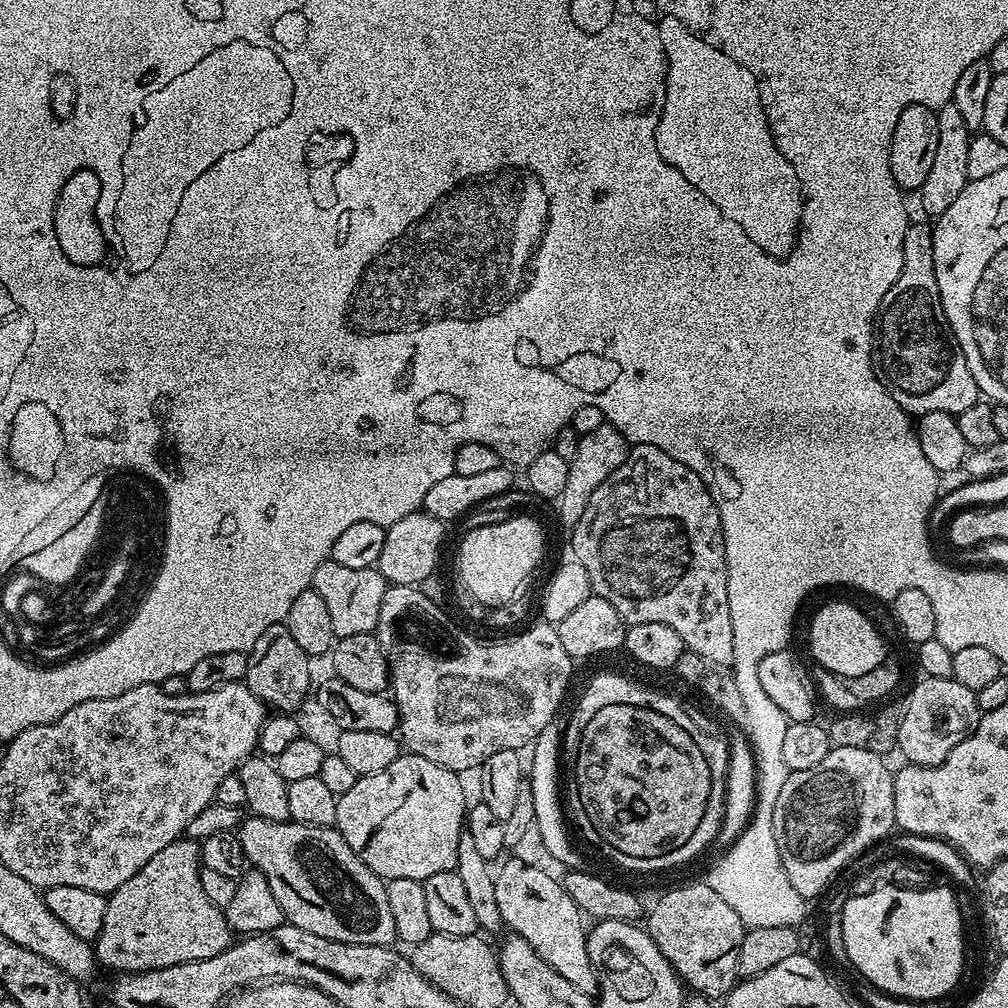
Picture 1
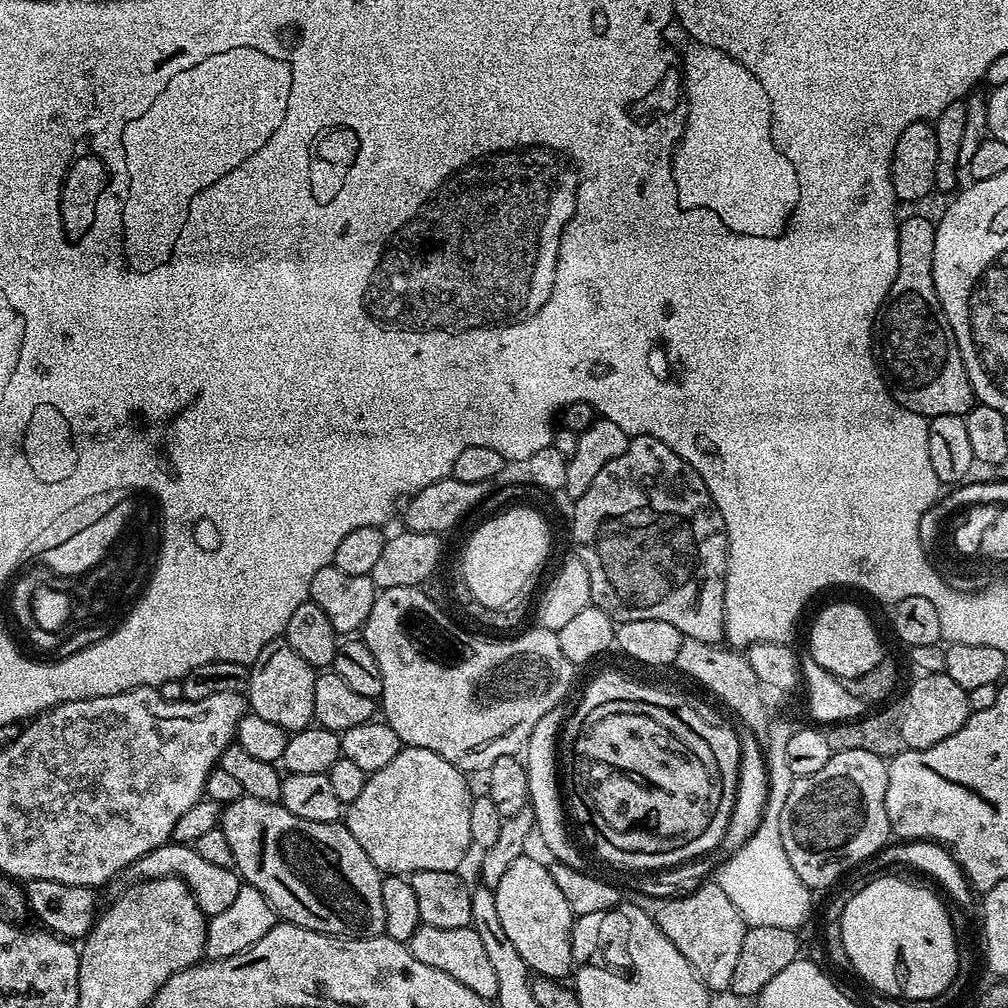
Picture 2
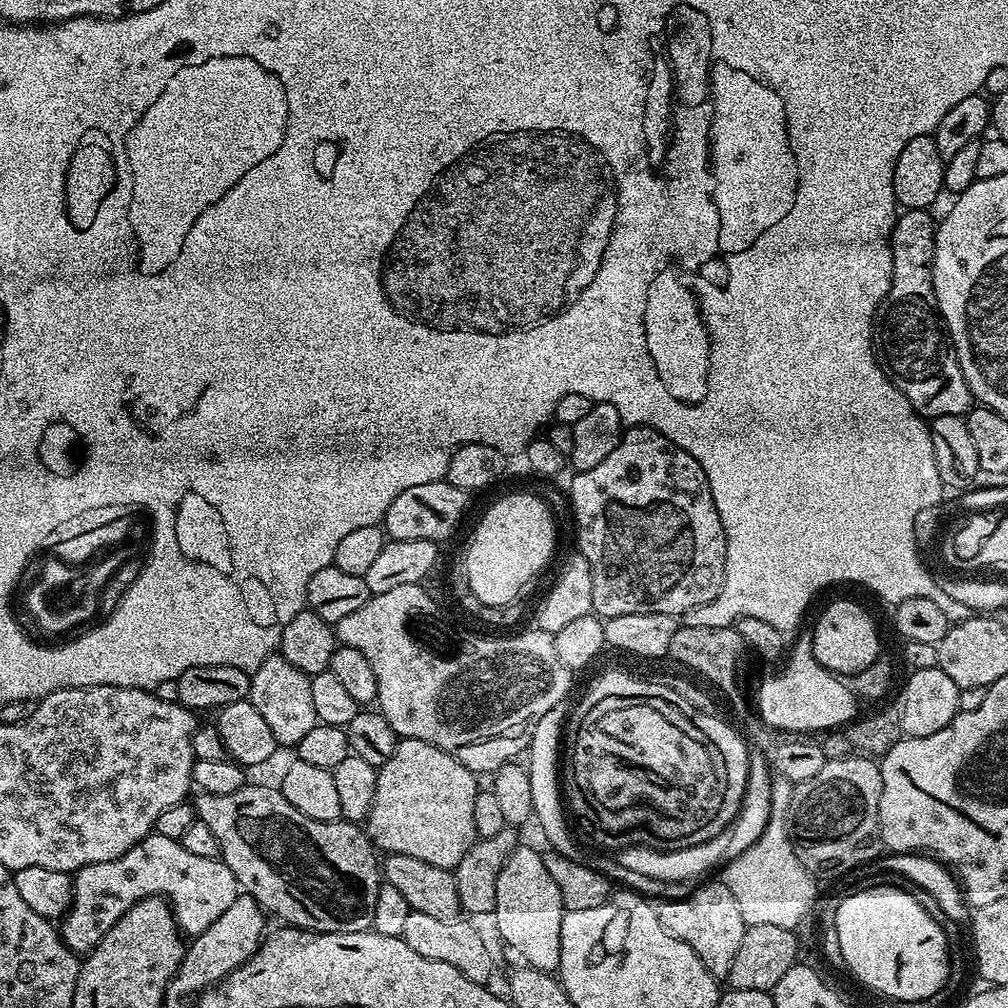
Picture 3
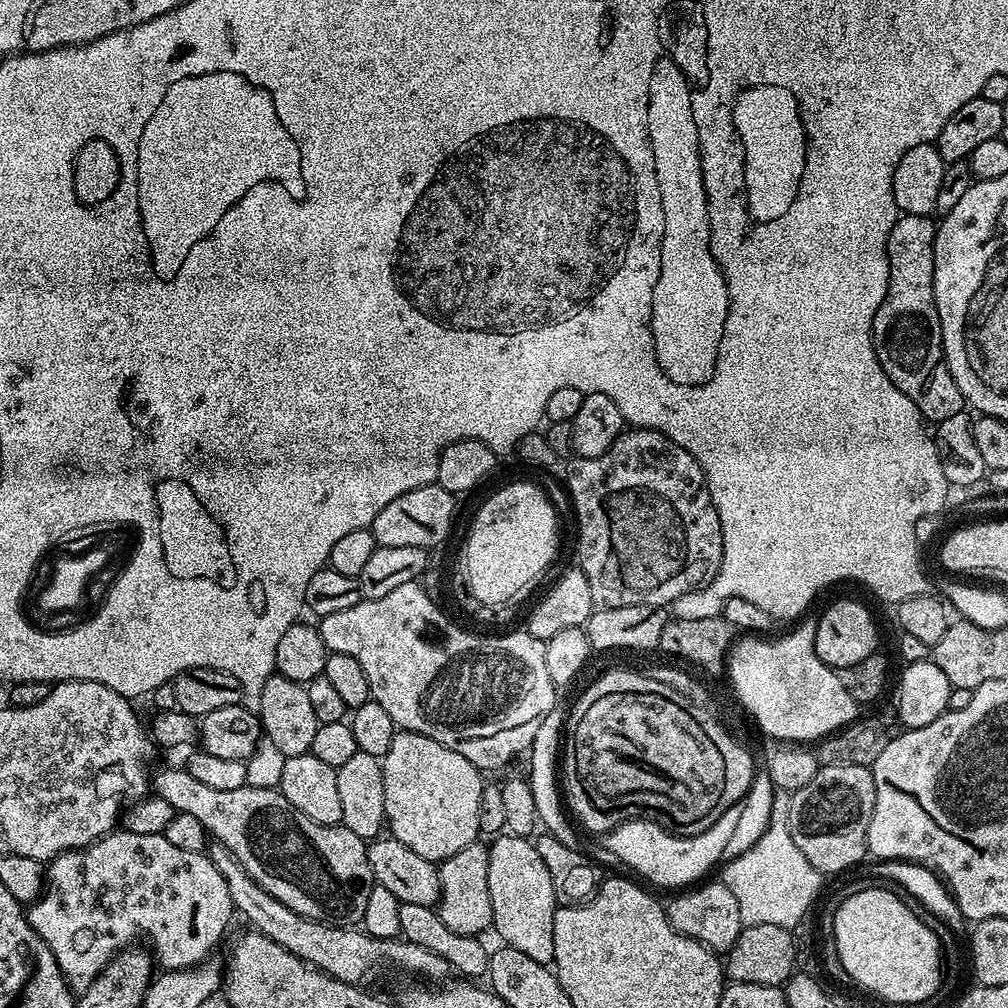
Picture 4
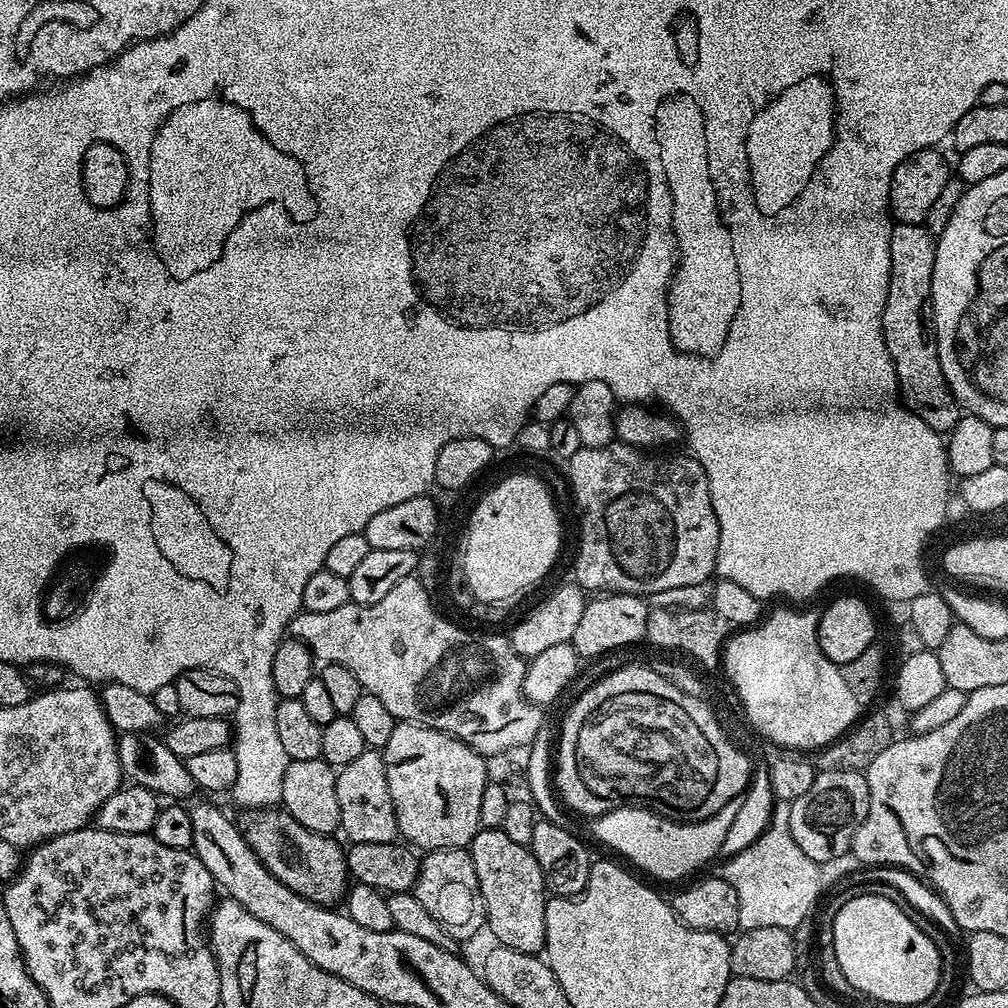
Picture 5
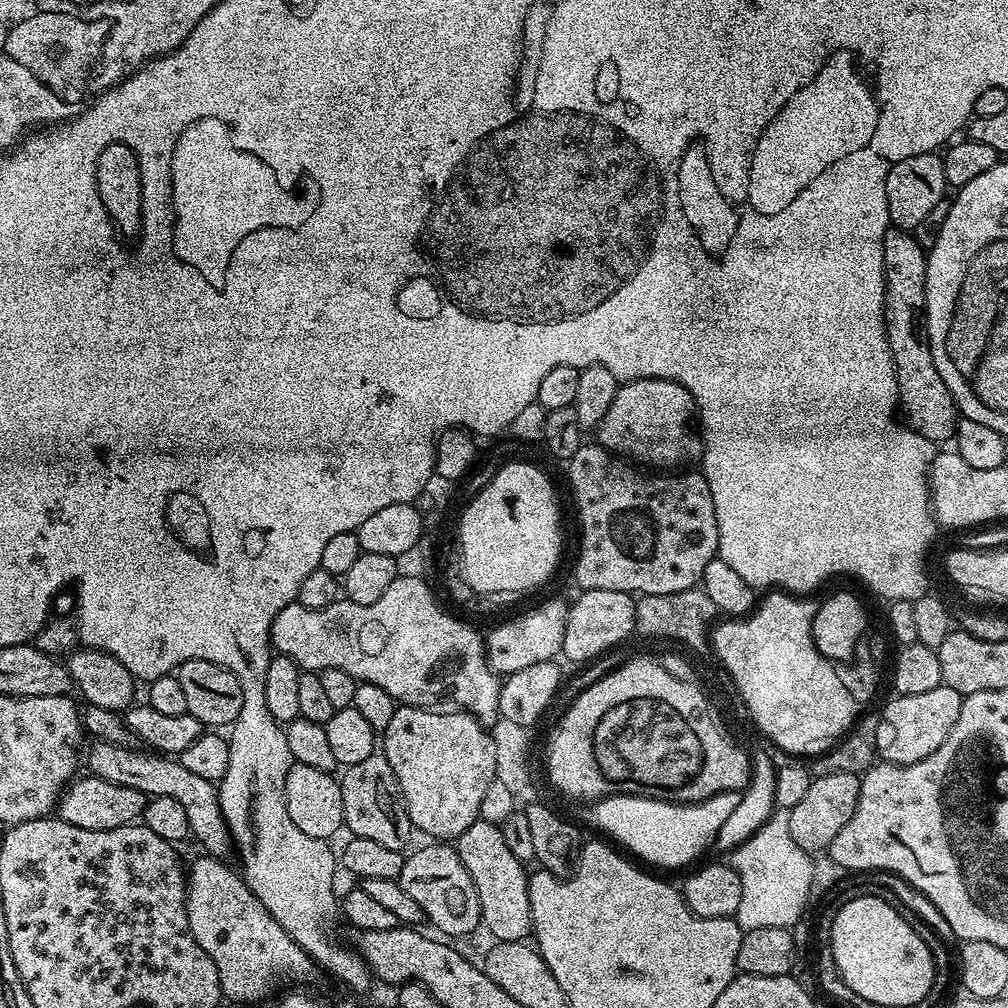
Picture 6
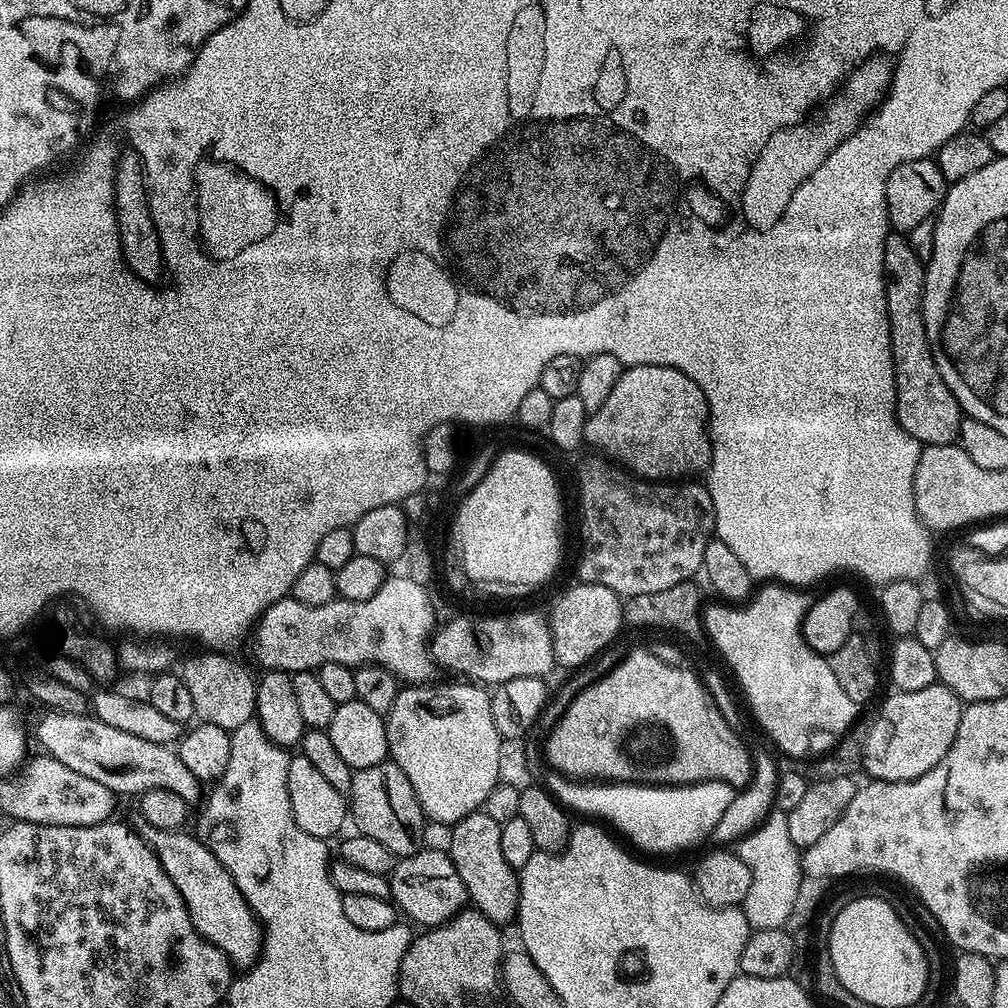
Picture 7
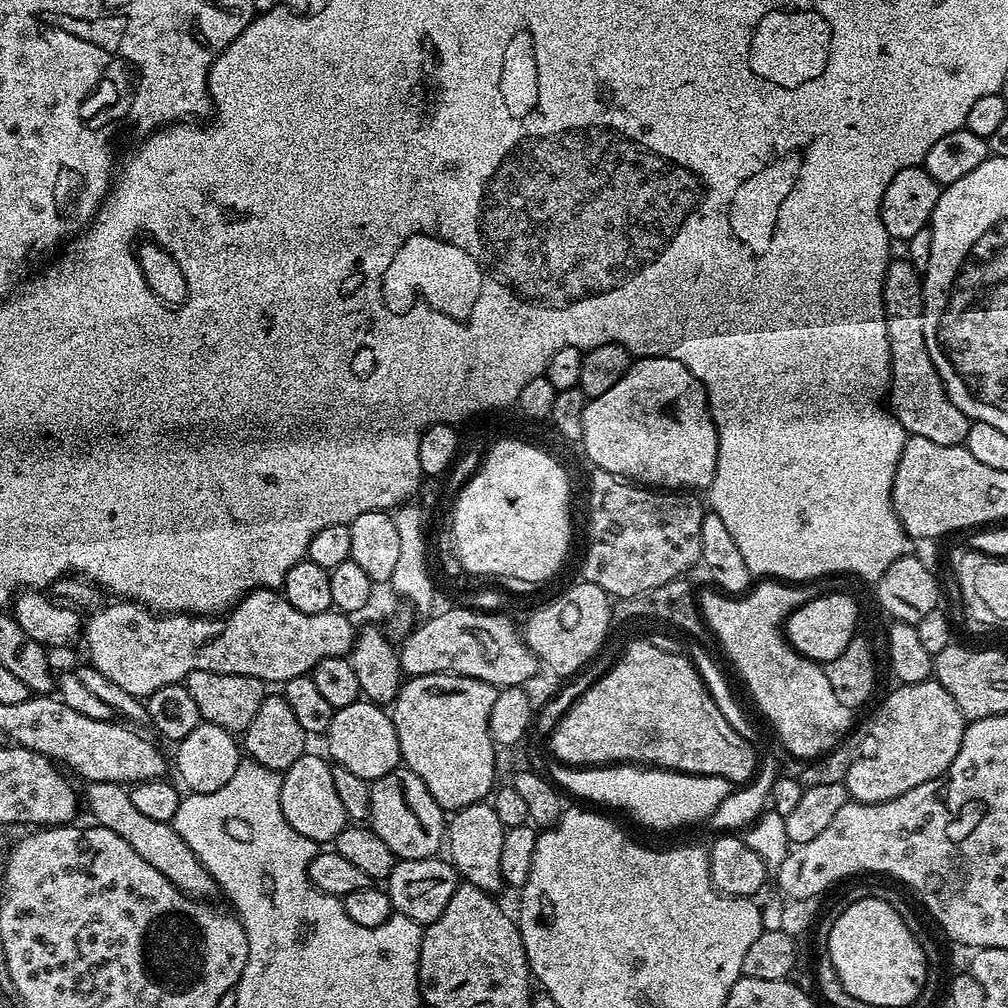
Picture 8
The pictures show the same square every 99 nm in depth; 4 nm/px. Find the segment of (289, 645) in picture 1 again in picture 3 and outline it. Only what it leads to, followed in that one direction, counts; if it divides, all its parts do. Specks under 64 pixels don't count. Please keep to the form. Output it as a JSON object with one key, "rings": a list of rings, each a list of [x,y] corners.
{"rings":[[[273,654],[251,673],[252,681],[248,691],[248,699],[252,701],[254,710],[262,714],[262,718],[269,724],[270,730],[274,730],[274,738],[277,745],[294,746],[302,742],[303,736],[310,730],[314,730],[317,718],[314,714],[314,698],[310,695],[310,682],[312,677],[306,675],[295,666],[290,666],[286,658],[279,654]]]}

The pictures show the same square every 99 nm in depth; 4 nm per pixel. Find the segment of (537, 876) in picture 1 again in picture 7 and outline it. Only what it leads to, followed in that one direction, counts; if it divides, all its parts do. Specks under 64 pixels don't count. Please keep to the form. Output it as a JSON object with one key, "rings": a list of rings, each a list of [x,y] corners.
{"rings":[[[483,810],[472,812],[451,825],[452,837],[448,840],[446,851],[466,886],[471,907],[497,926],[505,926],[517,919],[520,910],[520,877],[517,869],[511,868],[502,854],[500,826]]]}

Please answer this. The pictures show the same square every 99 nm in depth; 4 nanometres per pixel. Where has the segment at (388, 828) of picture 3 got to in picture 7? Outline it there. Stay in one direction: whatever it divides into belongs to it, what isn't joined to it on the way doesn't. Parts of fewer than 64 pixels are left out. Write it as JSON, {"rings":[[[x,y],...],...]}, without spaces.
{"rings":[[[429,682],[427,684],[414,684],[401,687],[398,698],[394,698],[394,706],[390,706],[388,715],[385,719],[386,738],[388,739],[388,755],[391,763],[400,767],[402,774],[410,778],[410,786],[414,786],[414,794],[422,806],[425,817],[436,824],[445,824],[451,826],[456,824],[462,818],[466,818],[472,812],[481,811],[486,802],[486,794],[494,790],[494,786],[501,783],[499,770],[499,750],[502,738],[498,734],[498,726],[494,726],[494,714],[492,713],[492,697],[487,687],[481,686],[476,682],[460,682],[464,684],[436,684]]]}

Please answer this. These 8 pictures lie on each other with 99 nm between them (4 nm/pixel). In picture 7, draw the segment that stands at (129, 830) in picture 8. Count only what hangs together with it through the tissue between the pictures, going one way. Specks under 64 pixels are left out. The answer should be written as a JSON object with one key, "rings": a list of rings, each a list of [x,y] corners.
{"rings":[[[141,823],[138,831],[151,846],[170,882],[174,882],[198,934],[218,946],[218,950],[222,950],[222,954],[226,954],[237,969],[251,968],[260,957],[265,935],[260,921],[252,913],[252,907],[246,902],[242,890],[238,890],[226,866],[222,866],[200,837],[191,831],[158,830],[146,823]]]}

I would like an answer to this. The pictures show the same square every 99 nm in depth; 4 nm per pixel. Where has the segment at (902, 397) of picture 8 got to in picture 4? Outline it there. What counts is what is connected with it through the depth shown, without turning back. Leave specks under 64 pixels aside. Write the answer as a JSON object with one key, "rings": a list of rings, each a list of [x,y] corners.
{"rings":[[[897,215],[888,239],[888,285],[872,323],[872,341],[882,370],[914,402],[928,422],[939,422],[965,411],[966,401],[944,357],[942,326],[934,298],[934,242],[937,221],[932,216]]]}

